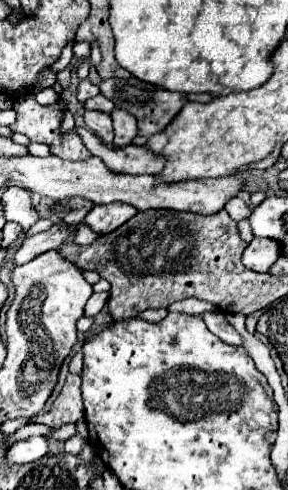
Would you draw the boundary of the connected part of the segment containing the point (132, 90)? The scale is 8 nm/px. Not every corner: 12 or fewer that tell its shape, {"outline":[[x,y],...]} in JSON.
{"outline":[[136,77],[100,91],[138,119],[136,145],[164,131],[186,95]]}

